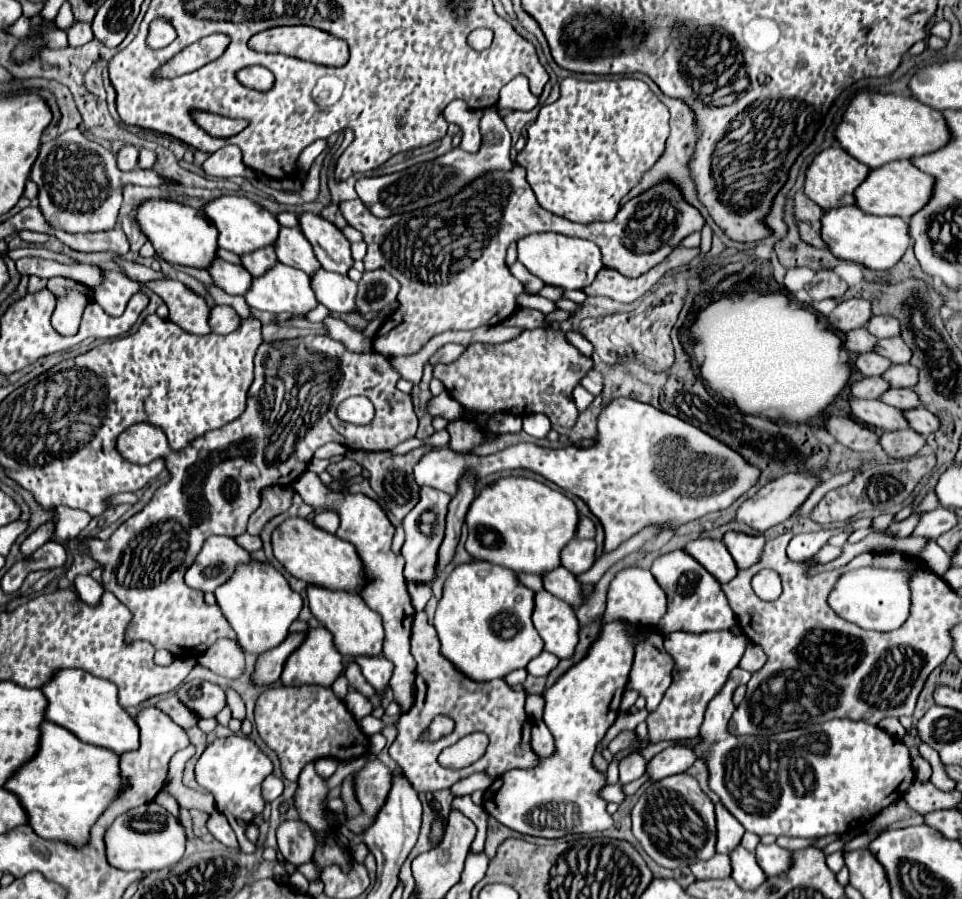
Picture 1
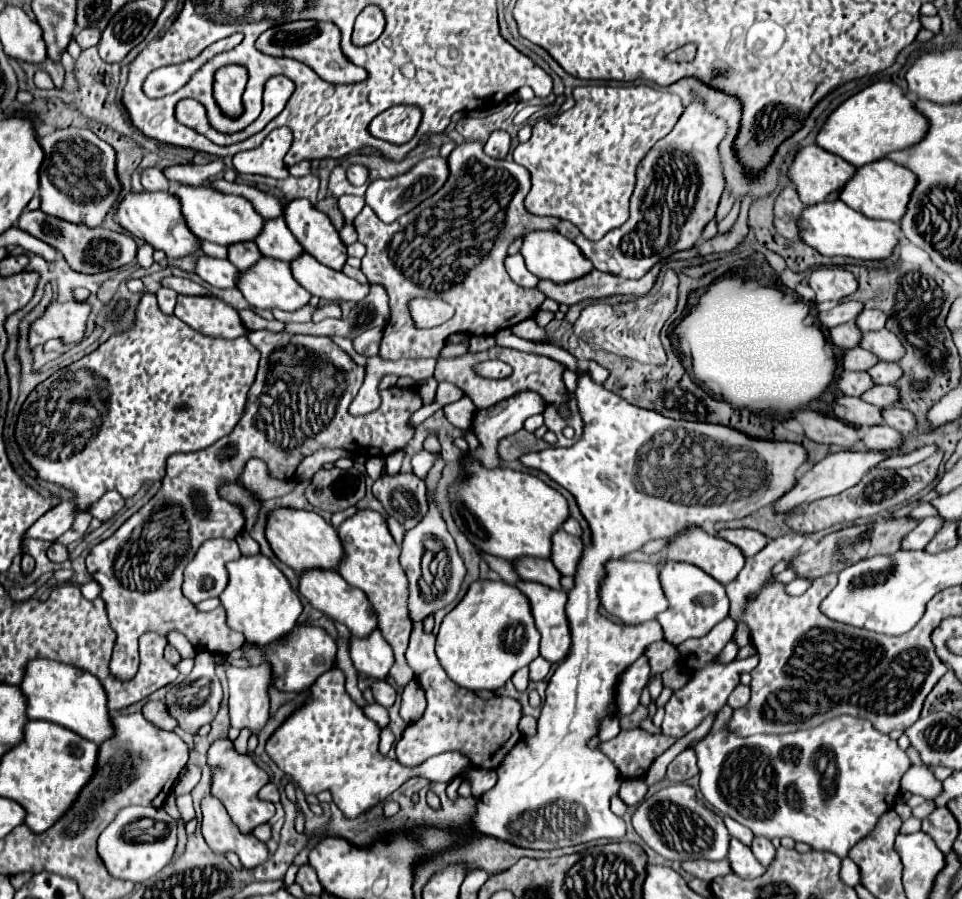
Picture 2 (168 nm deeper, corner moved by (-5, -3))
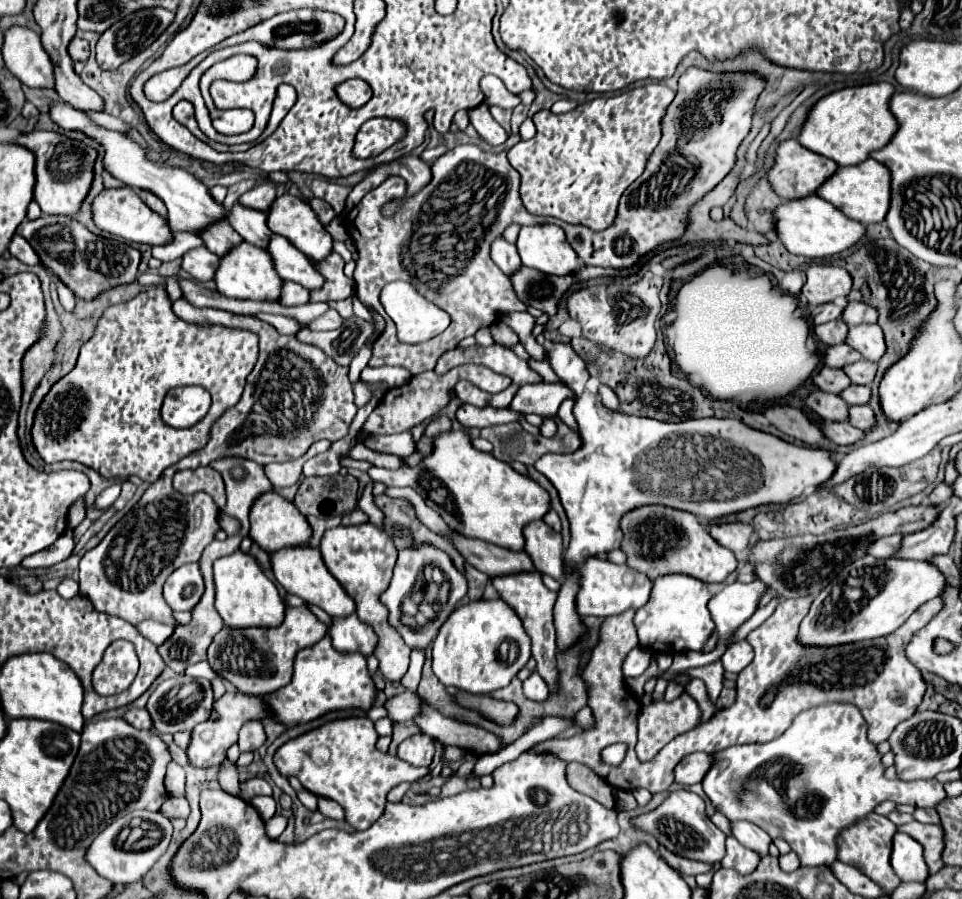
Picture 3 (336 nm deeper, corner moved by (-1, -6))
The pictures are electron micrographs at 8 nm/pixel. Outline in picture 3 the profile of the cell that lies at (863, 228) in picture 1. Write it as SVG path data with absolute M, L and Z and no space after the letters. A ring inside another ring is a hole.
M811 195L809 199L785 201L781 207L777 207L775 227L777 227L779 241L787 247L789 253L803 255L809 259L823 259L823 257L837 255L853 247L867 235L865 225L849 219L847 215L841 215L841 211L835 205L829 205L825 199L817 195Z

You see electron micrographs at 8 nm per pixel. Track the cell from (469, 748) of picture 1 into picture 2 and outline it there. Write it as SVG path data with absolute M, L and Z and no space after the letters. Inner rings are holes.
M333 668L315 680L307 704L269 738L267 754L305 794L329 790L333 802L347 818L369 812L413 776L449 783L469 766L469 760L456 751L433 756L417 768L403 766L379 752L379 732L381 728L347 694L343 672Z

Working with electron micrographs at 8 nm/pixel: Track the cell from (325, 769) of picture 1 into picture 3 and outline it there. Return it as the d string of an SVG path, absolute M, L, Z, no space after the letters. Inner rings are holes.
M319 797L317 803L319 803L319 811L321 811L325 817L343 819L343 809L341 809L339 803L335 803L335 801L331 801L331 799L325 799L325 797Z

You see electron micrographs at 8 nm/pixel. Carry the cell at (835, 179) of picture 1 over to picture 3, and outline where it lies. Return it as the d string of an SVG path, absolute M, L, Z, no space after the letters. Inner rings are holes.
M787 139L781 141L775 153L775 165L769 169L767 179L773 187L773 191L781 197L781 199L803 199L803 197L811 197L817 193L817 189L821 187L821 183L825 183L829 177L833 177L833 173L837 171L837 163L821 157L809 149L805 149L799 141L795 139Z

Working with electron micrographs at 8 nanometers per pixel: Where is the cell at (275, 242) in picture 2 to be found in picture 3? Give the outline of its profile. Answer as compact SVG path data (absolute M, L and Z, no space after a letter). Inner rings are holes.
M239 203L233 205L229 213L231 227L251 245L267 249L271 239L271 229L267 227L267 215L261 211L249 211L249 207L241 207Z

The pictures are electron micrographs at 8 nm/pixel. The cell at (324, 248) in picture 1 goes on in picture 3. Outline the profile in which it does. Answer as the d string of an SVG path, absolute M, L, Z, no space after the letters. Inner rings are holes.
M281 195L273 201L267 225L273 233L283 235L301 253L313 261L323 261L333 251L333 239L327 229L319 223L315 211L299 197Z

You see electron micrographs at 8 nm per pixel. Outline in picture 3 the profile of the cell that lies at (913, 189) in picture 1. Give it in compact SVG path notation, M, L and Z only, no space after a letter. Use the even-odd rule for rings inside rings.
M869 157L859 165L839 167L833 179L829 179L829 183L825 183L821 191L817 191L817 195L839 207L849 219L855 219L865 225L883 223L891 207L891 173L883 163Z

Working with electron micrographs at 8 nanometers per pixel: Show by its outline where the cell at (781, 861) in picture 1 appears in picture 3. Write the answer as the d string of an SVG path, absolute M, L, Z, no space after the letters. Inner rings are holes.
M741 821L741 823L733 823L733 837L737 841L741 841L747 849L759 853L761 857L765 857L769 853L769 845L771 845L771 837L757 825L749 823L749 821Z

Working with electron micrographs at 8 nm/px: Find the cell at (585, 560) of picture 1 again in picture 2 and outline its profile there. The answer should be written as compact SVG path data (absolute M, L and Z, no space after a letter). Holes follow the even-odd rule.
M557 530L551 536L551 562L561 572L561 576L573 576L583 554L583 542L577 536Z

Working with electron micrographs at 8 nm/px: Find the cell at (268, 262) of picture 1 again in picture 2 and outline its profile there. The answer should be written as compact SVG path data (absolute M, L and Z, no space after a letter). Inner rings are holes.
M233 244L233 248L227 248L227 258L233 262L233 266L245 270L261 258L261 252L255 244Z

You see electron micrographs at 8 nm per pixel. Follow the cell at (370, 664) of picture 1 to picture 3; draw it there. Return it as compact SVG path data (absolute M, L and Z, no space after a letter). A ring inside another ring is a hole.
M357 615L333 619L329 635L333 639L333 647L339 653L361 653L363 657L375 655L377 635L369 625L361 623Z

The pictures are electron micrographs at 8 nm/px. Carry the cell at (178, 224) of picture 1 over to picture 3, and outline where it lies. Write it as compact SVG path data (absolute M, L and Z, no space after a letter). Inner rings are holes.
M121 187L121 189L105 189L95 201L93 201L93 219L95 225L107 233L113 233L117 237L123 237L125 241L133 243L145 243L149 247L155 245L167 245L173 241L169 223L163 215L149 209L133 189Z

